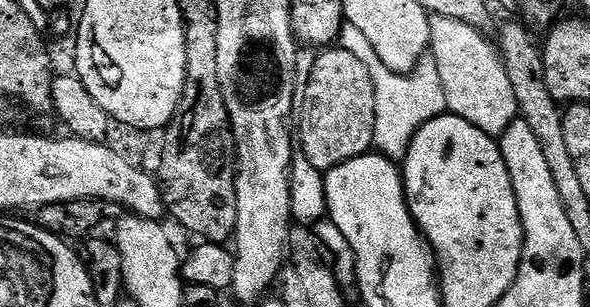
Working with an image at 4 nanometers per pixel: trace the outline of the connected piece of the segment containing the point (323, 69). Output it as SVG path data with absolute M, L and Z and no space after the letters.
M342 49L320 50L308 75L311 76L307 79L307 88L301 91L297 136L310 164L326 173L372 150L375 141L375 86L369 69L365 69L365 65L361 65L353 53Z

